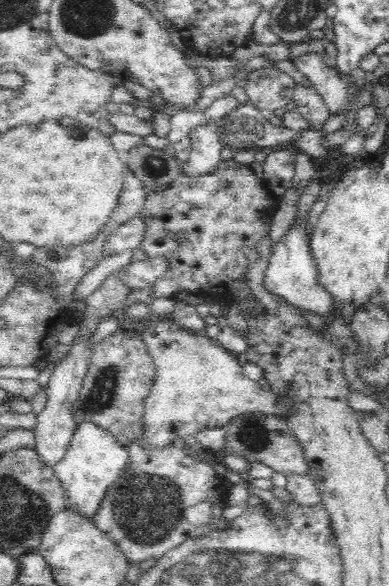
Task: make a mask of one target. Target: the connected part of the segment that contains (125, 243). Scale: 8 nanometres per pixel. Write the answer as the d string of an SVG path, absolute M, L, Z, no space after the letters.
M137 214L128 222L119 226L111 237L107 237L103 250L104 257L117 255L117 253L127 251L127 249L140 248L141 243L144 241L145 233L146 227L143 214Z

